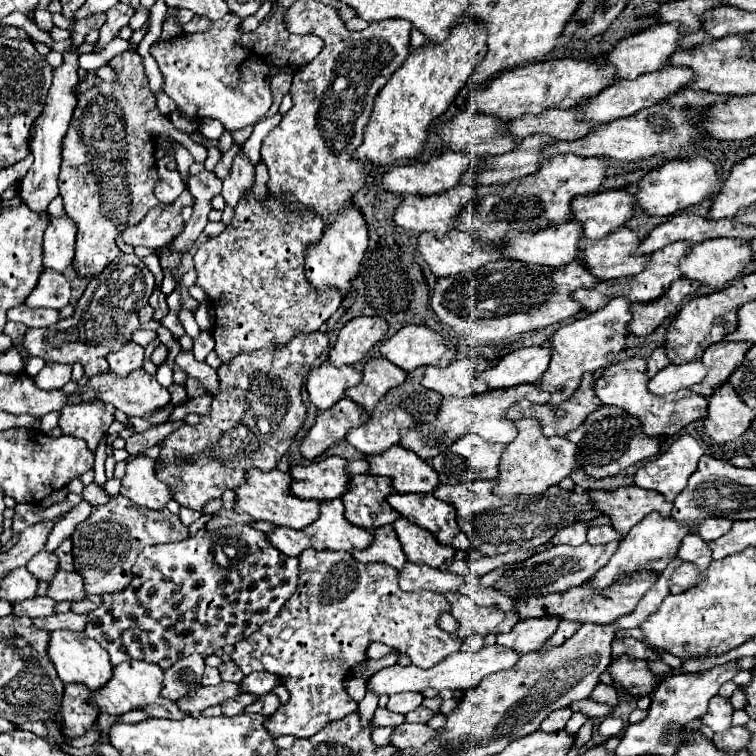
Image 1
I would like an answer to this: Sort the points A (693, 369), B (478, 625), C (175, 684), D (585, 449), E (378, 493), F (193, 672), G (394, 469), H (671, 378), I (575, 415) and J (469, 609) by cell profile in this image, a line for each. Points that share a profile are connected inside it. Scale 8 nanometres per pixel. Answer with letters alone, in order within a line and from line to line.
A H
B J
C F
D
E
G
I

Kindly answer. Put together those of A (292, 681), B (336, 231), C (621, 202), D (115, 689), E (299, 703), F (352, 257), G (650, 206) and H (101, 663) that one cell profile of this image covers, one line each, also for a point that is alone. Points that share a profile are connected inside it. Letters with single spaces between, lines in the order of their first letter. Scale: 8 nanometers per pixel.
A E
B F
C
D
G
H

